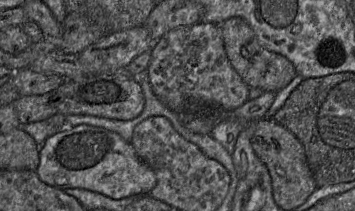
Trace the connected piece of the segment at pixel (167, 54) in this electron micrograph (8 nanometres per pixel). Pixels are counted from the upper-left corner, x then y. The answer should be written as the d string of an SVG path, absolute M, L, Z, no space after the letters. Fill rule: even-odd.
M212 22L177 27L155 41L147 75L156 97L176 113L184 126L194 133L211 134L218 123L228 118L233 110L249 99L250 87L231 65L219 25Z

